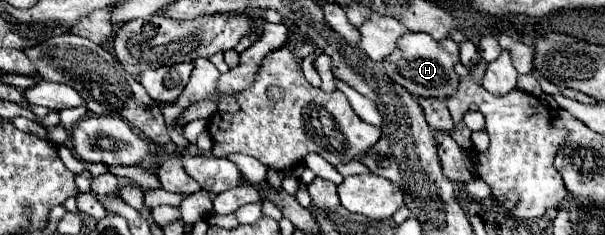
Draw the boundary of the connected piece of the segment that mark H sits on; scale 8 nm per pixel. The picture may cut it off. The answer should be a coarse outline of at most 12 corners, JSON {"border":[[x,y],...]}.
{"border":[[408,33],[384,61],[392,81],[446,101],[458,45]]}

